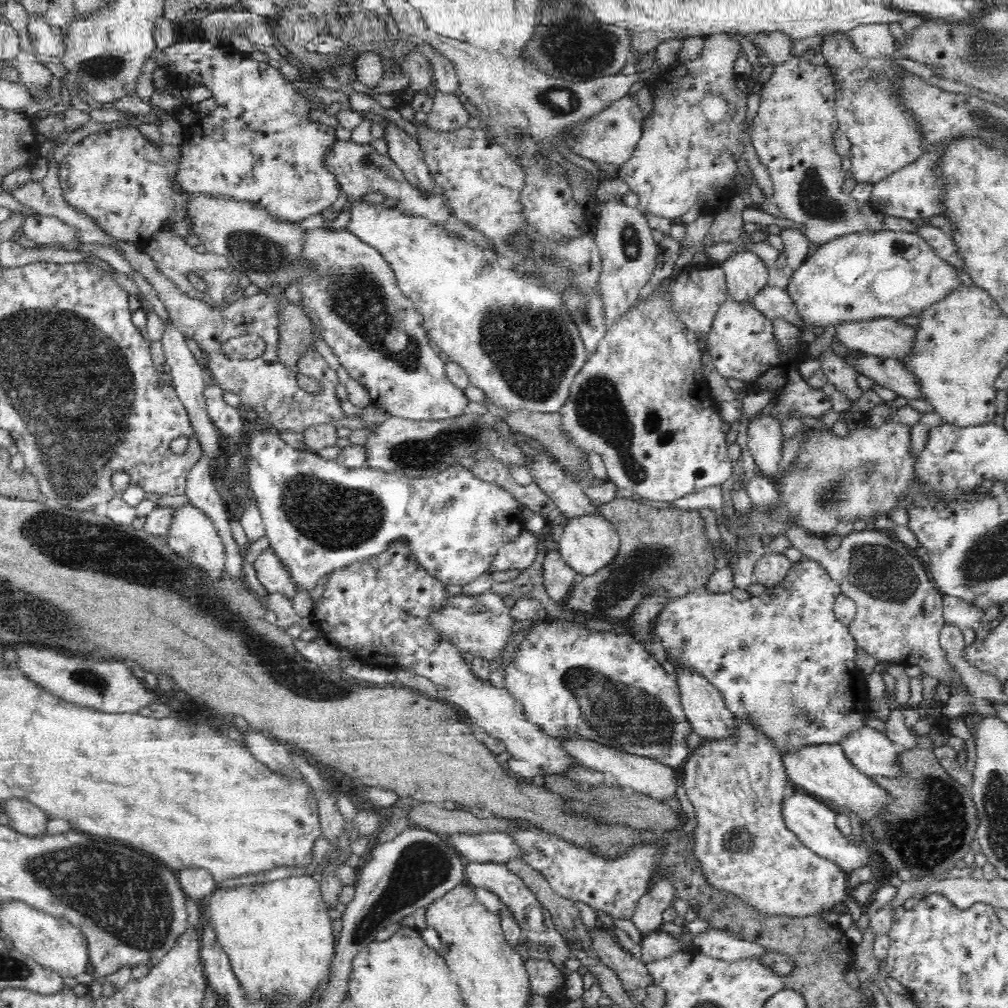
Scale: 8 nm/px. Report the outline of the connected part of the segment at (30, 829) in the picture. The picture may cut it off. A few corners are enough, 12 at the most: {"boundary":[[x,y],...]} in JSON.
{"boundary":[[7,798],[4,812],[12,829],[45,832],[47,816],[30,800]]}

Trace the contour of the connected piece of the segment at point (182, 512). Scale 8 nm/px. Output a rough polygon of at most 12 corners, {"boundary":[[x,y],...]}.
{"boundary":[[194,503],[174,506],[167,543],[208,571],[224,574],[226,549]]}

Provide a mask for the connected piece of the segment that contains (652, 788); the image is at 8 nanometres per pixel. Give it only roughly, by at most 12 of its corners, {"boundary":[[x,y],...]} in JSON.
{"boundary":[[594,742],[562,743],[585,767],[658,800],[678,796],[679,770]]}

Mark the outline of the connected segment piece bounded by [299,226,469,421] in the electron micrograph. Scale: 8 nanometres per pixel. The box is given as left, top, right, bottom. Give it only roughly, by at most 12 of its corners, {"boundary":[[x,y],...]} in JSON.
{"boundary":[[307,229],[315,332],[394,417],[469,402],[383,254]]}

